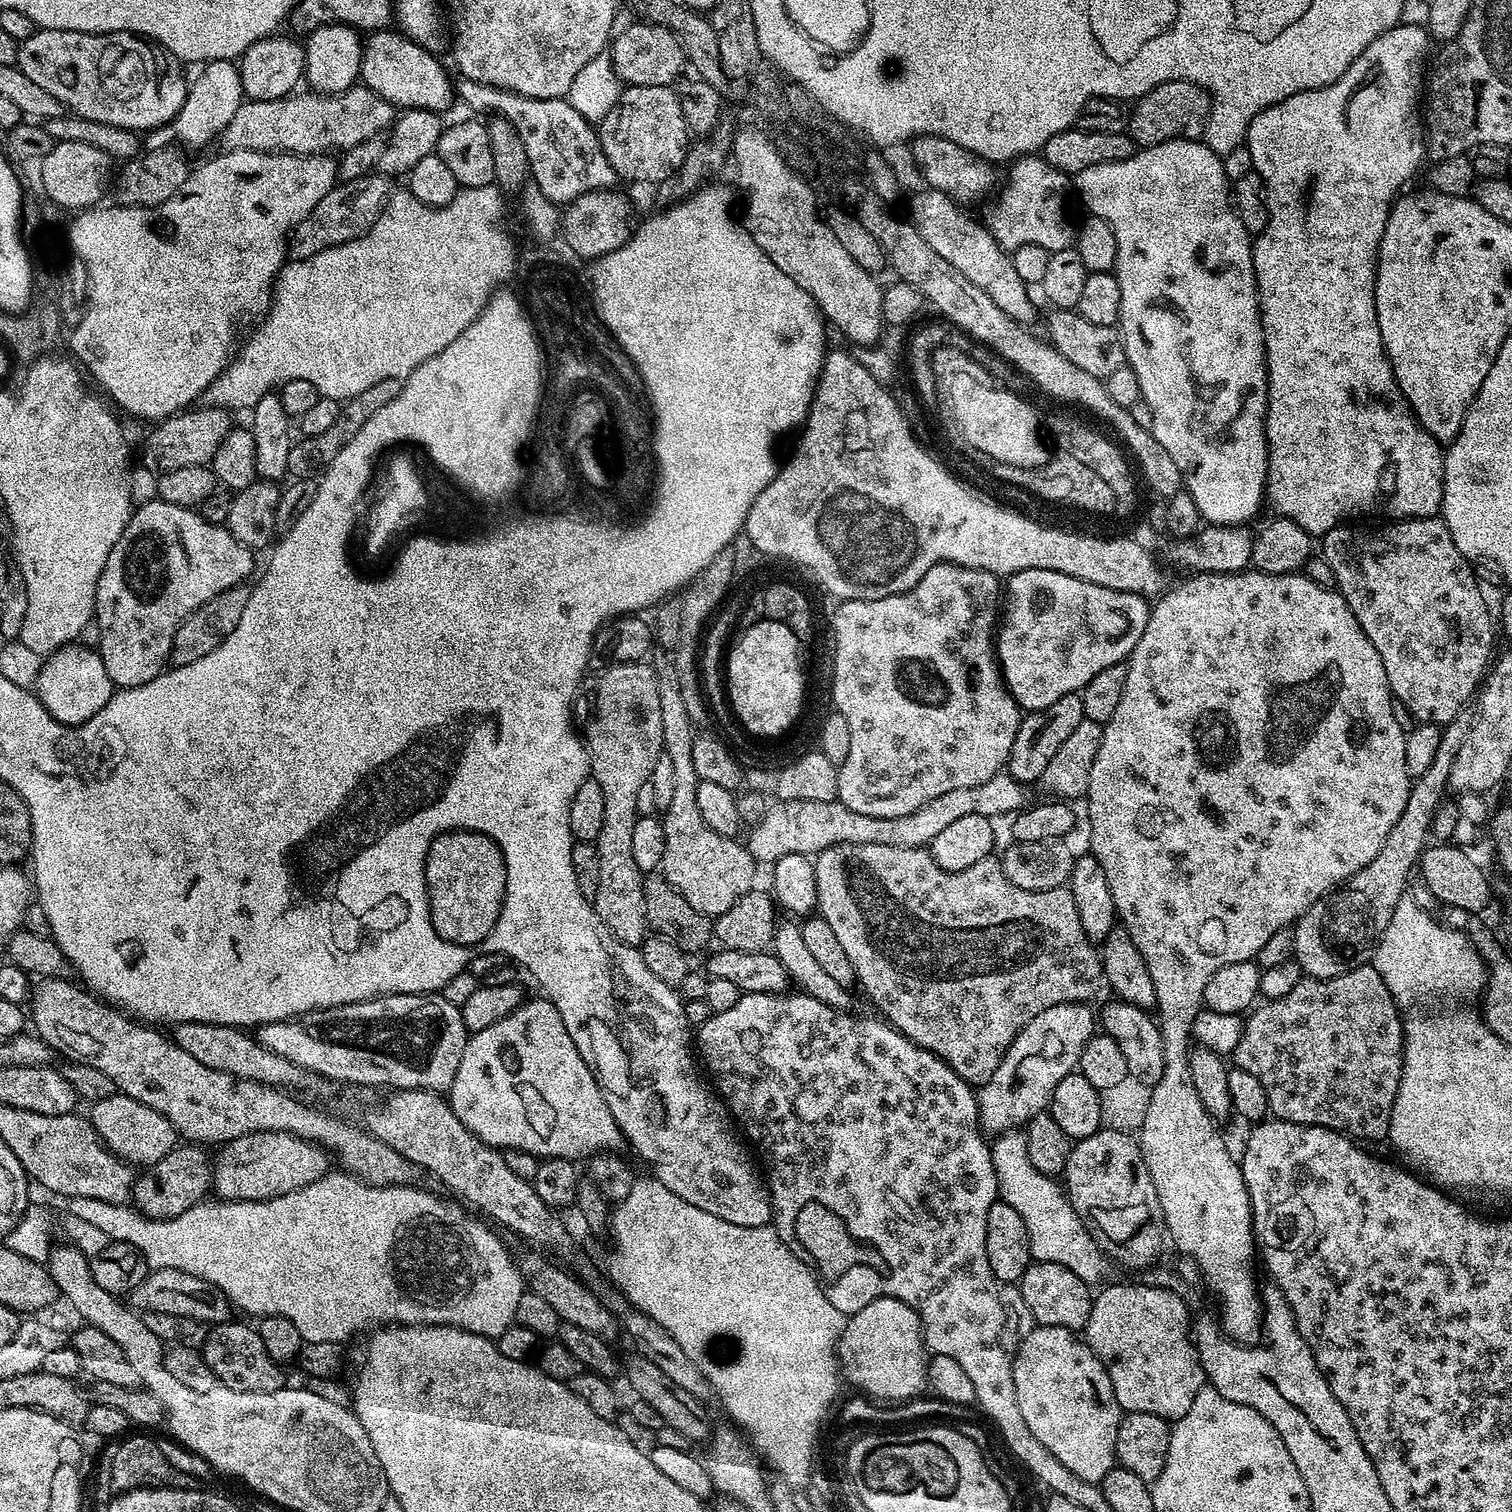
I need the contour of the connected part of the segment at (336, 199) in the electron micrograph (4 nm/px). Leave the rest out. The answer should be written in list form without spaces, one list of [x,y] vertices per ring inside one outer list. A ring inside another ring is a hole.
[[[369,174],[357,180],[337,183],[310,214],[300,219],[300,223],[290,233],[287,255],[292,260],[305,260],[327,248],[342,246],[354,238],[366,235],[386,206],[388,197],[394,191],[393,181],[383,174]]]

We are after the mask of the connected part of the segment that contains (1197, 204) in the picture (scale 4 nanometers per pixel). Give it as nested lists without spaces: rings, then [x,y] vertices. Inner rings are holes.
[[[1171,140],[1149,148],[1140,148],[1125,160],[1090,166],[1075,173],[1074,188],[1075,191],[1076,188],[1080,191],[1080,200],[1088,207],[1087,211],[1091,215],[1110,222],[1110,230],[1114,230],[1114,239],[1118,242],[1118,258],[1114,269],[1118,286],[1122,286],[1122,310],[1118,327],[1120,336],[1124,339],[1124,359],[1127,367],[1132,368],[1134,374],[1138,374],[1140,399],[1152,411],[1151,431],[1154,438],[1174,458],[1175,465],[1181,471],[1183,487],[1194,498],[1194,506],[1198,506],[1201,517],[1209,525],[1247,525],[1252,522],[1248,520],[1259,514],[1260,503],[1265,503],[1268,486],[1268,439],[1264,429],[1268,409],[1268,356],[1264,353],[1260,296],[1256,293],[1256,275],[1252,261],[1254,240],[1246,226],[1242,226],[1242,218],[1238,218],[1236,213],[1222,157],[1200,140]]]

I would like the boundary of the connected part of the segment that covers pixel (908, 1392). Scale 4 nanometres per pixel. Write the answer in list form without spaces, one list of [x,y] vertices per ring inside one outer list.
[[[879,1296],[874,1302],[862,1306],[862,1310],[851,1313],[847,1317],[844,1332],[840,1336],[838,1368],[847,1383],[849,1380],[854,1387],[861,1388],[859,1390],[861,1393],[867,1394],[877,1401],[907,1402],[919,1397],[923,1393],[920,1391],[925,1391],[926,1388],[928,1369],[924,1333],[916,1311],[910,1306],[906,1306],[906,1302],[896,1300],[893,1296]]]

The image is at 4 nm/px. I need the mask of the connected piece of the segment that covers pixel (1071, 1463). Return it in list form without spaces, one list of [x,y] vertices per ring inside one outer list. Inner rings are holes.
[[[1041,1324],[1026,1335],[1012,1356],[1012,1373],[1018,1407],[1022,1410],[1022,1418],[1026,1418],[1026,1426],[1030,1426],[1030,1434],[1034,1434],[1034,1438],[1038,1438],[1038,1442],[1042,1442],[1066,1470],[1074,1470],[1074,1474],[1086,1478],[1086,1482],[1099,1484],[1117,1463],[1116,1439],[1122,1415],[1118,1398],[1114,1398],[1114,1386],[1102,1362],[1073,1329]]]

